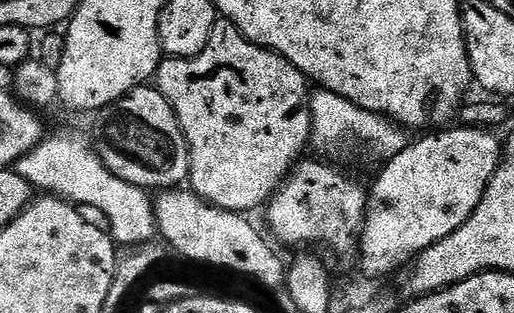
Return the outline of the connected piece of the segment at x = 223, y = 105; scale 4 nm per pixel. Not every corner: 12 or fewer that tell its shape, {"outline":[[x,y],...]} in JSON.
{"outline":[[216,19],[153,84],[190,191],[262,209],[312,143],[291,61]]}

